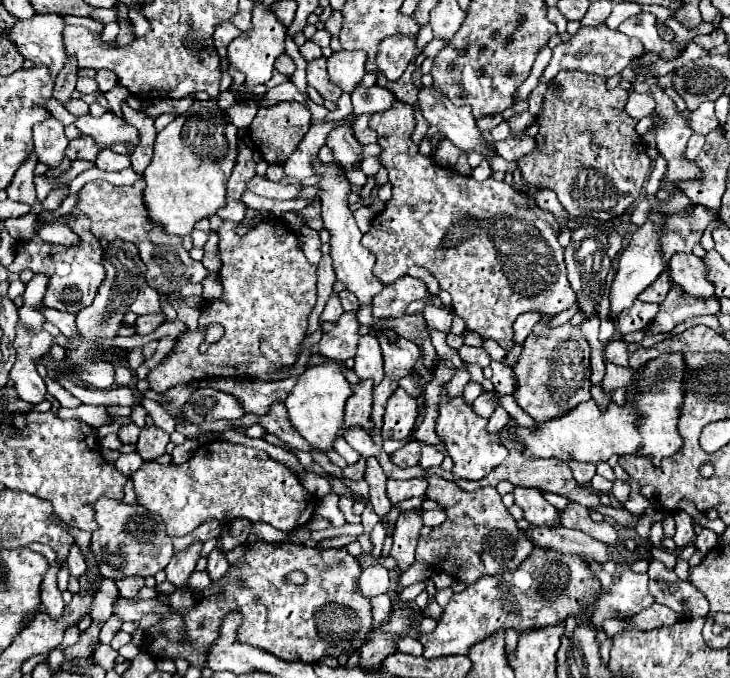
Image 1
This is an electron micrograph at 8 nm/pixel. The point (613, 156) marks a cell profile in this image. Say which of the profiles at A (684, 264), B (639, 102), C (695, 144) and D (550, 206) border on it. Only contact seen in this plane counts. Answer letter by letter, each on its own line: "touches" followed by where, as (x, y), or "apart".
A: apart
B: touches (627, 112)
C: apart
D: touches (559, 201)

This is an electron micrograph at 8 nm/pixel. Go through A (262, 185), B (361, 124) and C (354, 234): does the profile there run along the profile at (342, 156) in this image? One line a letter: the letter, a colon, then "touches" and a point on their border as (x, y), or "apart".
A: apart
B: touches (356, 138)
C: touches (339, 165)

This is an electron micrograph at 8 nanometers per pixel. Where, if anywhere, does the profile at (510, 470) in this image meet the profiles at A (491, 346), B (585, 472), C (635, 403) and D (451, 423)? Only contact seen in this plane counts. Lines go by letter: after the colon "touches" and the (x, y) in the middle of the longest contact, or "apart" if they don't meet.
A: apart
B: touches (574, 477)
C: touches (538, 458)
D: touches (491, 470)

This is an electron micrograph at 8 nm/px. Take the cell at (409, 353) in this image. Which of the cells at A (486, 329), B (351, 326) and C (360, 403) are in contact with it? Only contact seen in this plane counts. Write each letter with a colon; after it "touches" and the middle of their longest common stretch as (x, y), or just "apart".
A: apart
B: apart
C: touches (370, 409)

